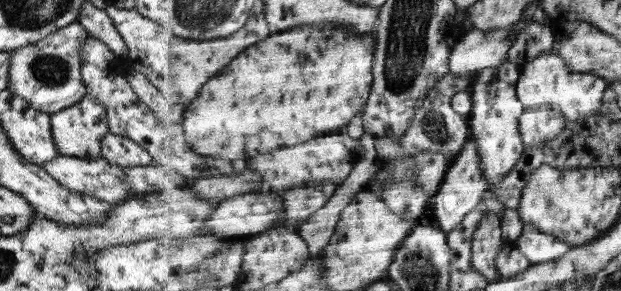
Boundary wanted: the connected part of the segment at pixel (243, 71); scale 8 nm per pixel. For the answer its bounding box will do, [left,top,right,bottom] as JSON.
[183,21,376,162]

